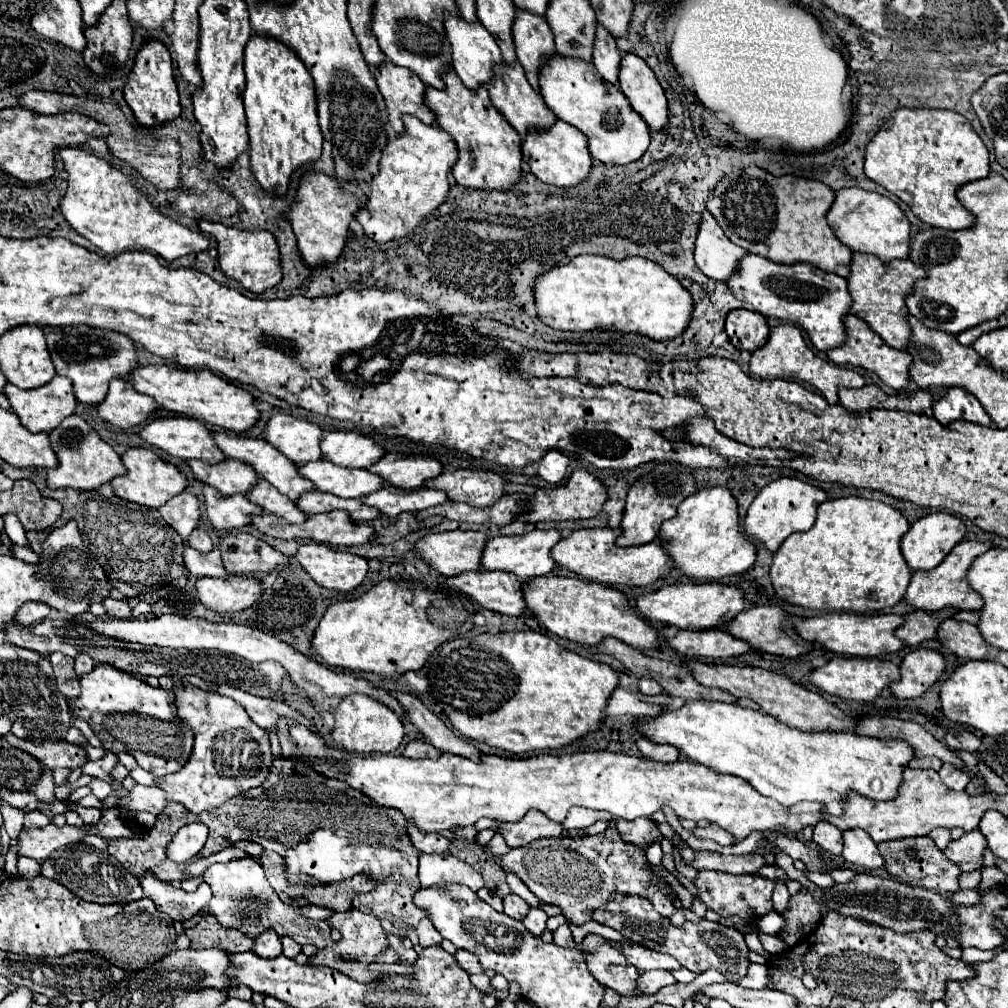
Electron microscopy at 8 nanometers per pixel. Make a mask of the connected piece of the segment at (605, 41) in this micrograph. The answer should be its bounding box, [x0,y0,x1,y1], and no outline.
[593,23,621,83]

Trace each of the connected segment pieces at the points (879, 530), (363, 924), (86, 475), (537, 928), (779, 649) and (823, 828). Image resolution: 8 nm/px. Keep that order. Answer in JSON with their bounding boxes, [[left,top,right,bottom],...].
[[771,497,913,613],[309,909,389,983],[47,415,127,491],[523,909,547,937],[725,607,813,657],[813,821,843,855]]

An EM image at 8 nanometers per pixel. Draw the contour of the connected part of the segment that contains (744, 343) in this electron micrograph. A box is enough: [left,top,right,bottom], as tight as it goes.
[725,309,769,351]

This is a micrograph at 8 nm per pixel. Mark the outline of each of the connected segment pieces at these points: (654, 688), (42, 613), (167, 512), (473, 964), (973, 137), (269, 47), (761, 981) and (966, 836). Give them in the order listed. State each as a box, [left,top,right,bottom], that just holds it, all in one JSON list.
[[639,677,663,695],[5,601,51,627],[159,491,201,537],[455,949,483,973],[865,107,989,229],[243,35,321,195],[737,963,769,989],[943,829,987,873]]

